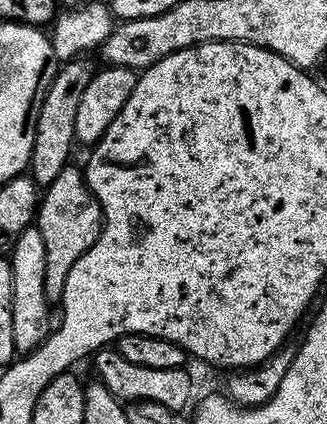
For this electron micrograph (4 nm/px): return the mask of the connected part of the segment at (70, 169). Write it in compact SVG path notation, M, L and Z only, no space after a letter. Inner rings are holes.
M69 163L62 171L58 171L58 179L54 179L54 183L50 183L43 190L34 225L42 231L42 239L46 243L46 299L49 303L56 303L64 293L66 275L70 275L70 267L74 267L80 256L95 243L102 228L100 202L88 190L83 172L79 168L75 169L75 164Z

